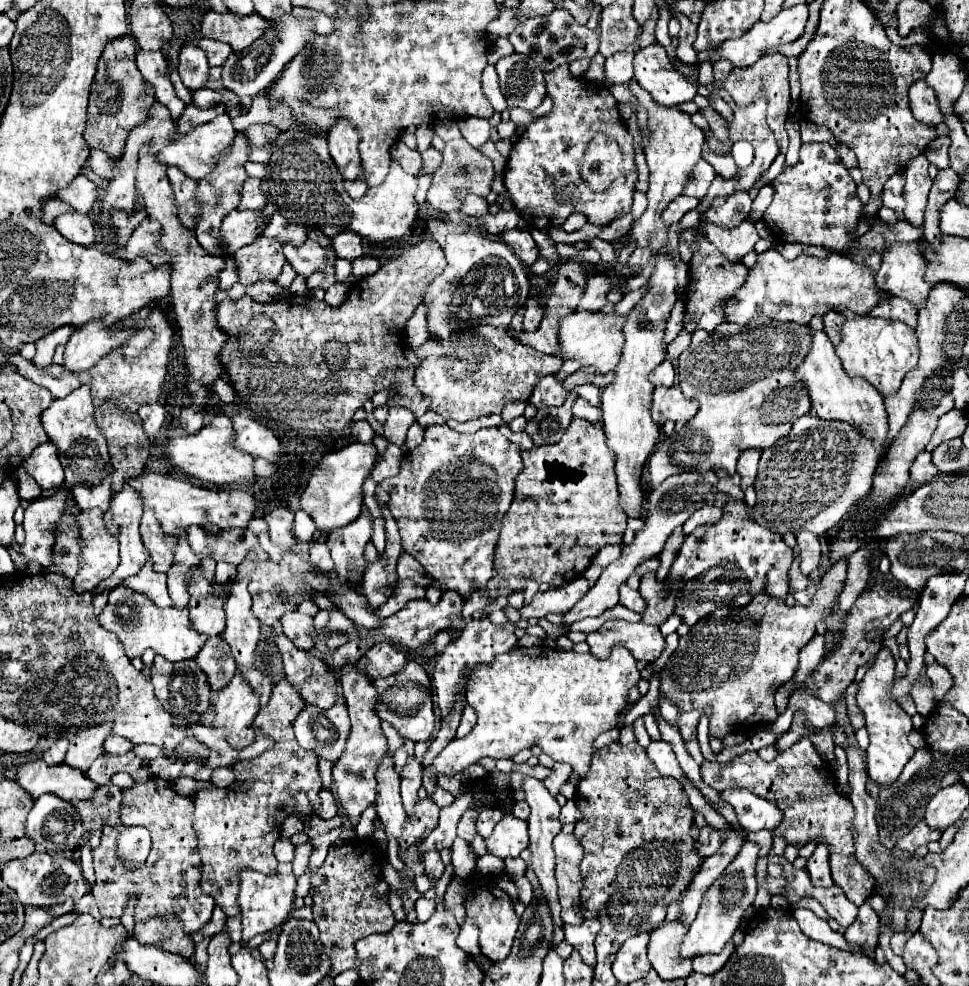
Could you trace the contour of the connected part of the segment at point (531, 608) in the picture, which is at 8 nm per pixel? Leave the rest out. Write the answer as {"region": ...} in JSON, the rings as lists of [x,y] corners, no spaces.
{"region":[[[584,576],[576,578],[574,582],[566,584],[564,588],[550,588],[546,592],[538,592],[530,604],[524,604],[518,608],[520,616],[524,620],[528,618],[544,618],[550,612],[568,612],[586,592],[590,590],[590,584]]]}

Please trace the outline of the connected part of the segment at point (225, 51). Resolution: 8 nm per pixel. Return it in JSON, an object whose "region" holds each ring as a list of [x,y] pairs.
{"region":[[[200,38],[196,46],[200,46],[206,52],[210,66],[222,66],[226,62],[226,58],[232,54],[232,48],[228,44],[216,42],[210,38]]]}

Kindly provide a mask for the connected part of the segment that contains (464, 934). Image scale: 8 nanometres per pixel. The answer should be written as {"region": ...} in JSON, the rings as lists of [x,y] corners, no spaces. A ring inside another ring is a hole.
{"region":[[[464,922],[460,934],[458,934],[458,948],[468,952],[470,956],[480,956],[480,946],[478,946],[478,928],[468,928],[472,922]]]}

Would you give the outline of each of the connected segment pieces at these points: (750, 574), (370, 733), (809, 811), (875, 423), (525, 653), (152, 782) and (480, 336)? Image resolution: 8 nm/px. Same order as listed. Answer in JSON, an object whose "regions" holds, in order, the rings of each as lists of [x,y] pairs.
{"regions":[[[[728,498],[728,504],[722,508],[724,516],[714,526],[702,526],[700,530],[694,530],[690,536],[686,536],[670,572],[666,578],[666,586],[676,592],[676,608],[674,614],[682,618],[686,626],[694,626],[704,616],[712,614],[716,608],[744,608],[752,600],[752,596],[758,596],[760,592],[786,600],[788,594],[788,570],[792,564],[792,548],[788,548],[780,534],[770,532],[756,522],[752,522],[746,514],[746,502]]],[[[348,664],[340,670],[340,680],[342,680],[348,712],[350,712],[352,730],[350,730],[350,736],[346,740],[340,760],[336,760],[332,768],[332,780],[334,780],[332,790],[338,800],[342,818],[348,824],[356,826],[360,822],[360,814],[376,800],[376,768],[388,752],[388,740],[380,728],[380,718],[374,712],[376,690],[372,686],[372,680],[360,674],[354,664]]],[[[808,738],[798,740],[792,748],[778,754],[772,762],[762,760],[756,752],[744,752],[728,764],[706,762],[700,772],[702,780],[718,792],[726,788],[748,788],[764,800],[774,802],[782,810],[782,822],[778,828],[774,828],[772,834],[784,838],[788,846],[802,848],[812,840],[818,844],[826,842],[830,850],[830,870],[834,884],[844,890],[850,902],[860,906],[864,898],[874,892],[872,878],[854,860],[854,836],[850,832],[854,808],[850,800],[838,792],[836,776],[830,764],[816,752]]],[[[810,328],[812,344],[810,350],[804,358],[804,362],[796,368],[794,376],[796,382],[806,390],[810,398],[810,414],[820,416],[824,420],[848,420],[854,422],[860,432],[872,440],[872,444],[880,450],[886,440],[888,432],[888,422],[886,422],[886,410],[880,392],[868,384],[864,378],[858,376],[848,376],[842,368],[840,358],[834,352],[832,342],[828,340],[824,330],[814,330]]],[[[516,646],[512,652],[496,656],[492,664],[472,672],[466,702],[476,710],[478,722],[466,738],[448,742],[428,770],[436,776],[458,774],[486,756],[512,758],[520,750],[538,744],[550,758],[568,762],[584,778],[590,768],[594,738],[622,724],[628,690],[638,680],[636,660],[622,646],[616,646],[608,660],[548,646]]],[[[152,776],[146,782],[134,782],[134,786],[122,790],[120,820],[124,826],[148,828],[152,836],[152,850],[142,868],[134,872],[124,870],[116,856],[116,828],[102,830],[102,842],[96,850],[92,850],[96,870],[92,896],[102,916],[122,918],[128,902],[134,898],[134,922],[150,920],[154,916],[176,916],[188,934],[202,930],[204,924],[210,922],[214,904],[212,898],[200,890],[200,856],[196,852],[192,812],[192,798],[174,792],[172,784],[158,776]]],[[[478,326],[474,328],[474,342],[438,342],[438,340],[428,340],[420,348],[416,348],[416,354],[422,358],[422,364],[416,368],[414,384],[416,388],[432,400],[430,408],[444,416],[446,420],[458,420],[466,422],[478,416],[486,414],[500,414],[502,406],[510,400],[526,400],[536,386],[536,382],[548,374],[554,374],[562,368],[562,362],[536,352],[530,346],[524,346],[516,342],[506,328],[494,328],[494,326]]]]}

